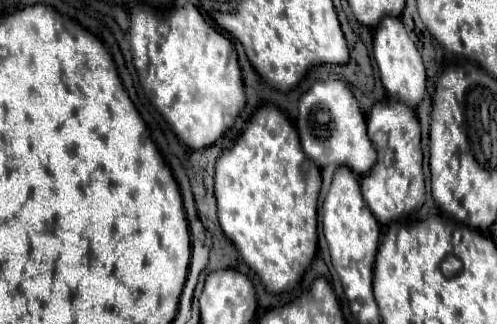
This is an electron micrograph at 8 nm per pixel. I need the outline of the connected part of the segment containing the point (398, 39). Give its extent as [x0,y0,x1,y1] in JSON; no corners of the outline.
[374,16,426,108]

